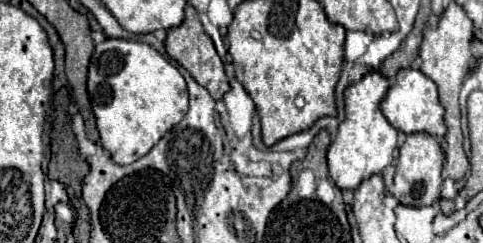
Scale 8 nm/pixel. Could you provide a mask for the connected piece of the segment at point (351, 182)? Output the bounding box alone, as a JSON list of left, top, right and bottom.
[327,71,397,189]

